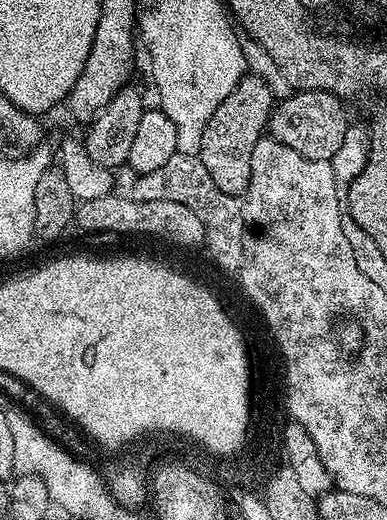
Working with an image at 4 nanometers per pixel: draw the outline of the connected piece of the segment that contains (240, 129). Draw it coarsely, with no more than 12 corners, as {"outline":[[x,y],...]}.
{"outline":[[248,73],[214,109],[199,157],[222,193],[252,185],[274,110]]}

